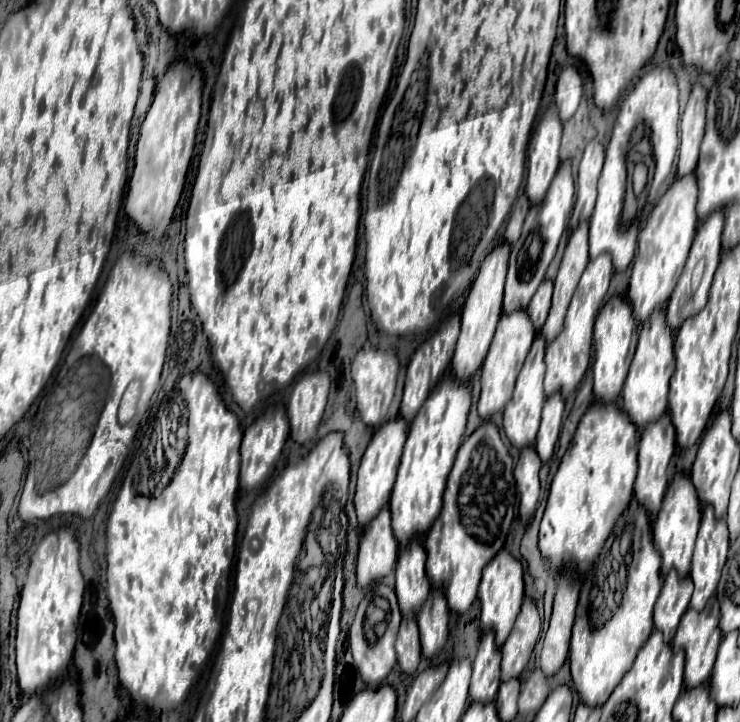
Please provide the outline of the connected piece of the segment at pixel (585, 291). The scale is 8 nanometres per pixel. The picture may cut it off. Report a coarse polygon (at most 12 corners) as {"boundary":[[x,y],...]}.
{"boundary":[[601,255],[579,279],[545,349],[545,393],[575,391],[591,359],[611,275]]}

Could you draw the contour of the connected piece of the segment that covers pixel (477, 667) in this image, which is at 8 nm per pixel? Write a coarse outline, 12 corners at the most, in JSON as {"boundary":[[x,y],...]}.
{"boundary":[[495,633],[481,637],[469,695],[491,703],[499,689]]}

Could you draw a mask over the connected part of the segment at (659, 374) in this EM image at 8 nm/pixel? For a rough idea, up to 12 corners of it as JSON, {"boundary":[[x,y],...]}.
{"boundary":[[665,311],[641,323],[623,407],[643,429],[667,409],[675,371]]}

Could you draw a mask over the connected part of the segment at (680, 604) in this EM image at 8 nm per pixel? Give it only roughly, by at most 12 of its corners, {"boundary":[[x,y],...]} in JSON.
{"boundary":[[665,575],[653,613],[655,629],[671,643],[689,607],[693,583]]}

